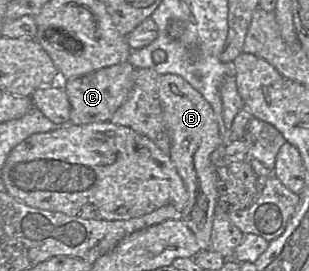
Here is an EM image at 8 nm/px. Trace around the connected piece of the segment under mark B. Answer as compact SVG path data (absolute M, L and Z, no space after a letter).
M160 75L158 93L163 119L171 138L170 158L188 192L181 219L194 232L201 250L209 249L218 203L216 168L211 161L212 153L222 143L218 122L211 105L181 76Z

